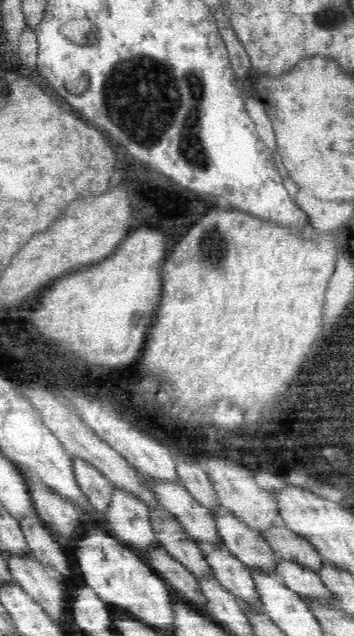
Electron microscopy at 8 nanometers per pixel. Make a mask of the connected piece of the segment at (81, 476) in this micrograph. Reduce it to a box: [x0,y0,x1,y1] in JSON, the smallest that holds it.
[74,457,116,514]

